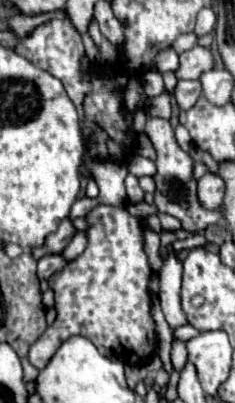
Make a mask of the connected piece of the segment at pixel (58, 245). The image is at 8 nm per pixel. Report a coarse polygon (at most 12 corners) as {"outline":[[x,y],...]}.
{"outline":[[66,217],[40,249],[32,249],[36,259],[48,253],[62,253],[72,241],[76,227]]}

